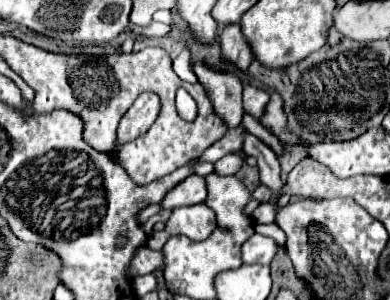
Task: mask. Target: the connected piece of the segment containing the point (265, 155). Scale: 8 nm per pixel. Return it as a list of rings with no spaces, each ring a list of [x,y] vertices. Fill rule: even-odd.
[[[242,132],[242,138],[244,138],[244,146],[242,150],[246,154],[252,154],[256,160],[258,160],[258,172],[260,172],[260,182],[262,184],[268,184],[270,190],[278,190],[278,186],[283,186],[281,180],[281,167],[278,166],[278,160],[276,160],[276,154],[274,150],[264,144],[260,138],[256,138],[254,134],[250,132]]]

